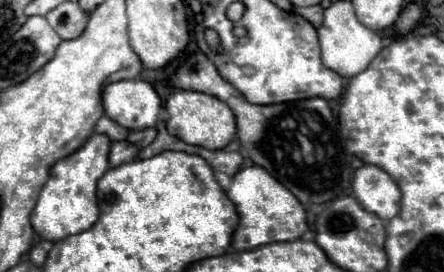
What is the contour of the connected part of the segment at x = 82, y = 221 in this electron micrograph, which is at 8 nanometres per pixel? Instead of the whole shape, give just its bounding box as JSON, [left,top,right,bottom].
[30,133,110,241]

